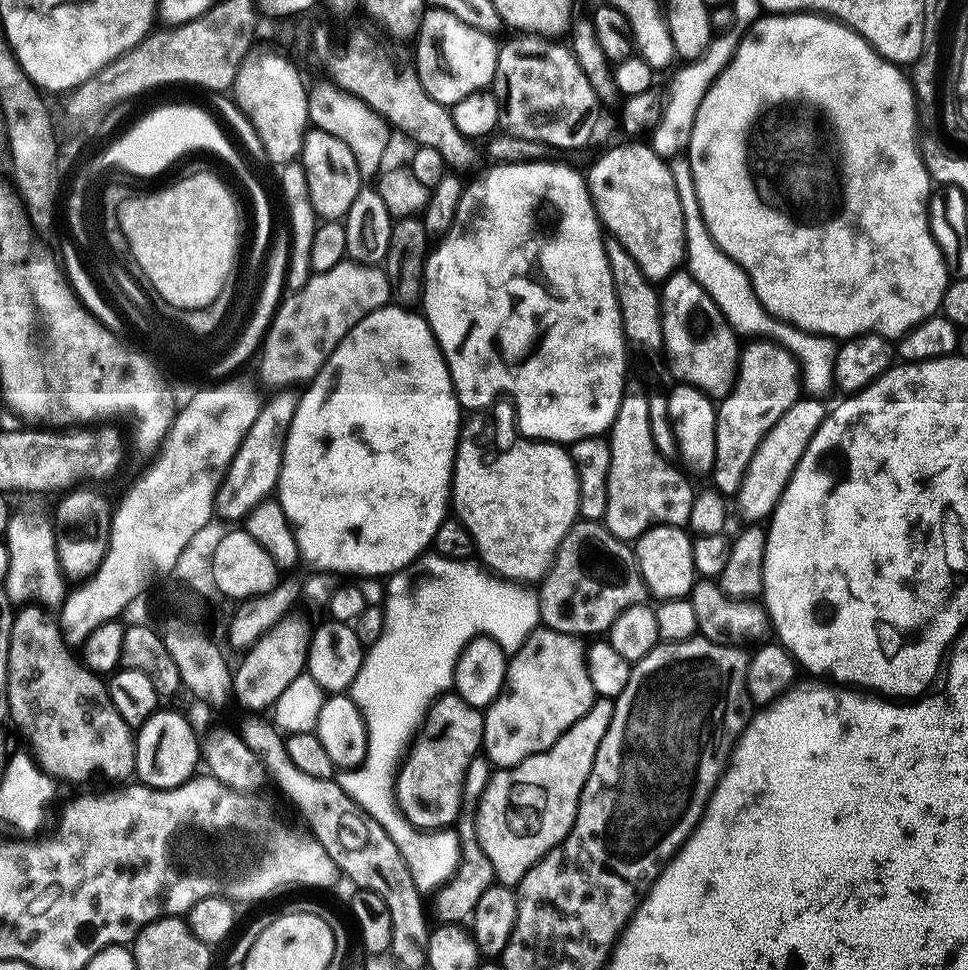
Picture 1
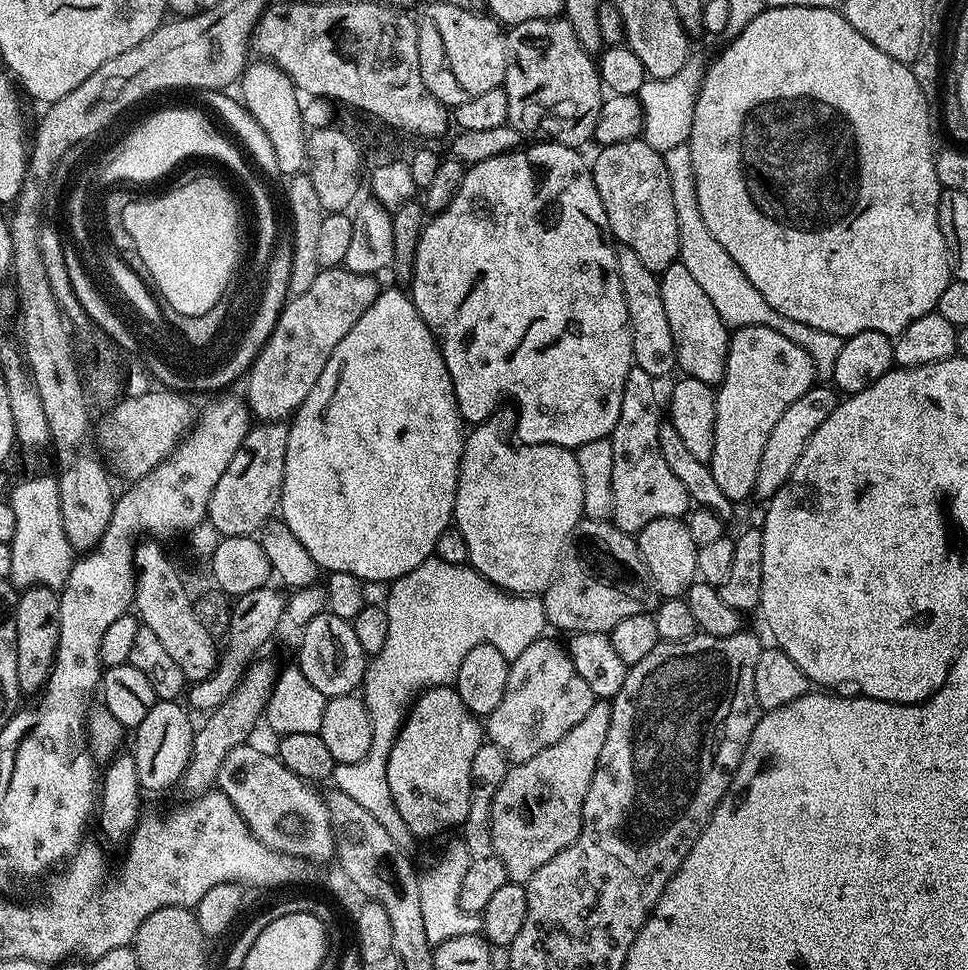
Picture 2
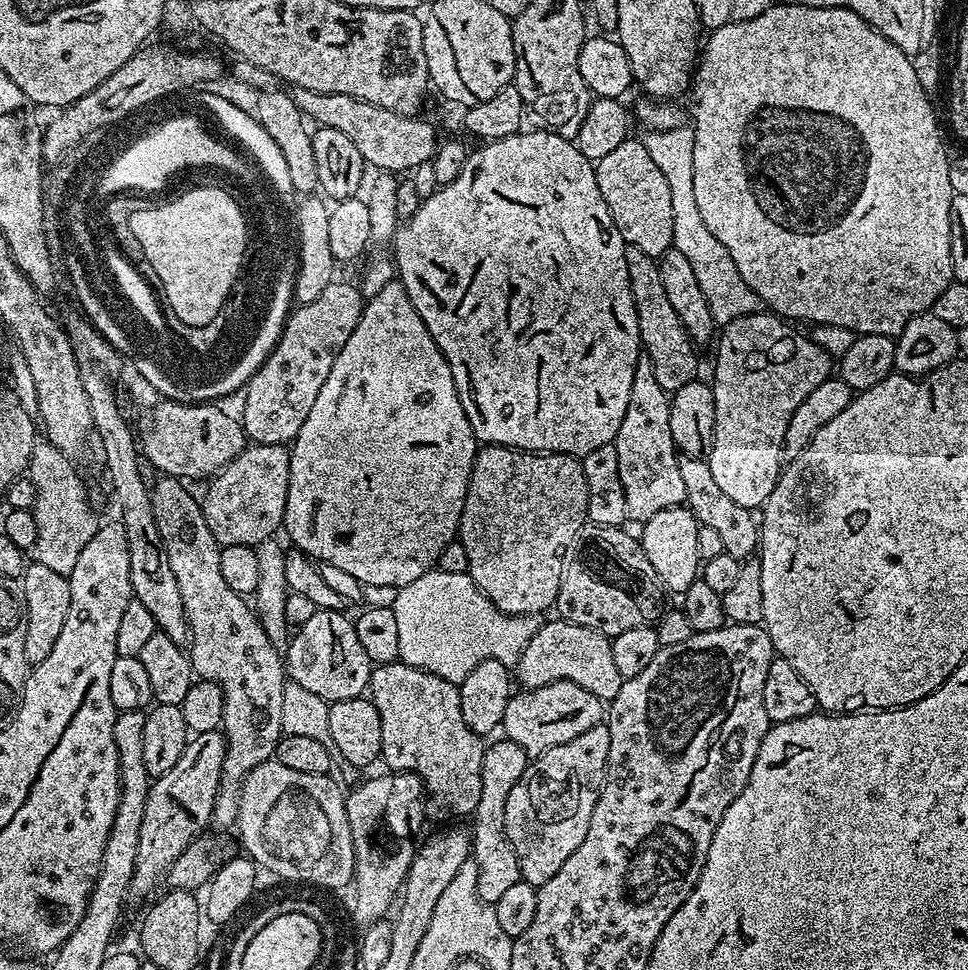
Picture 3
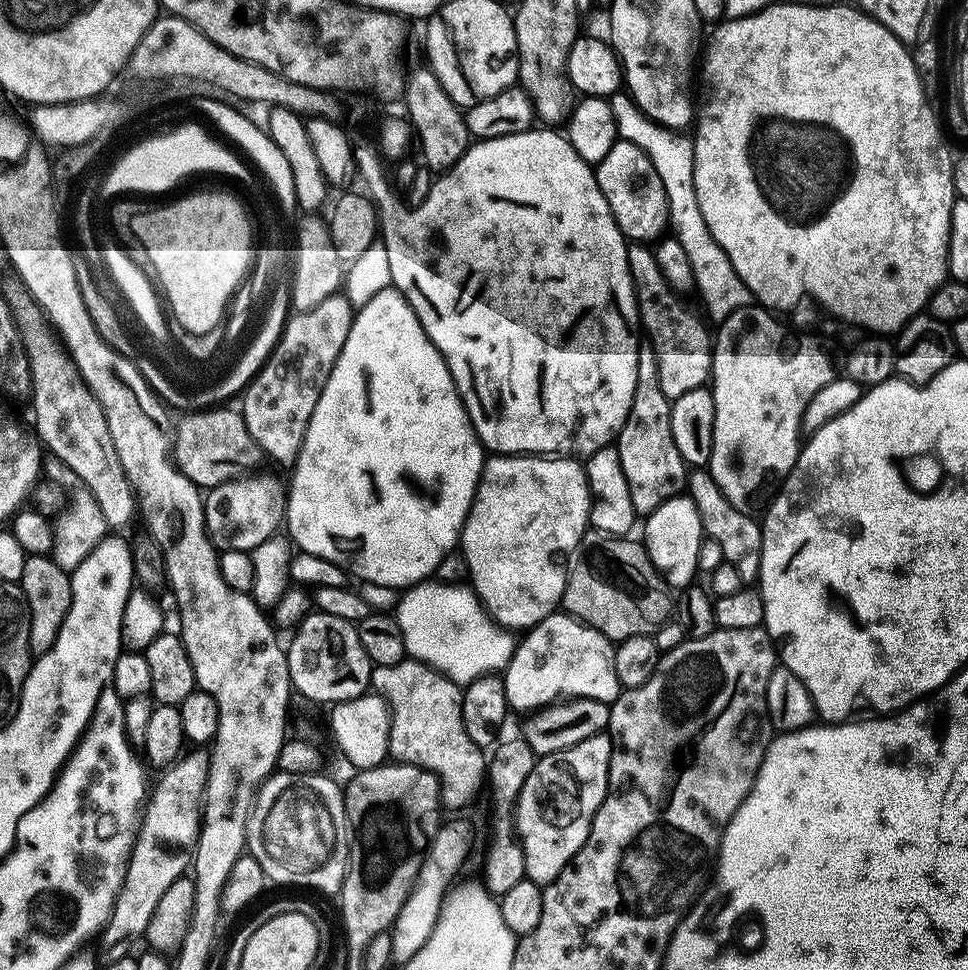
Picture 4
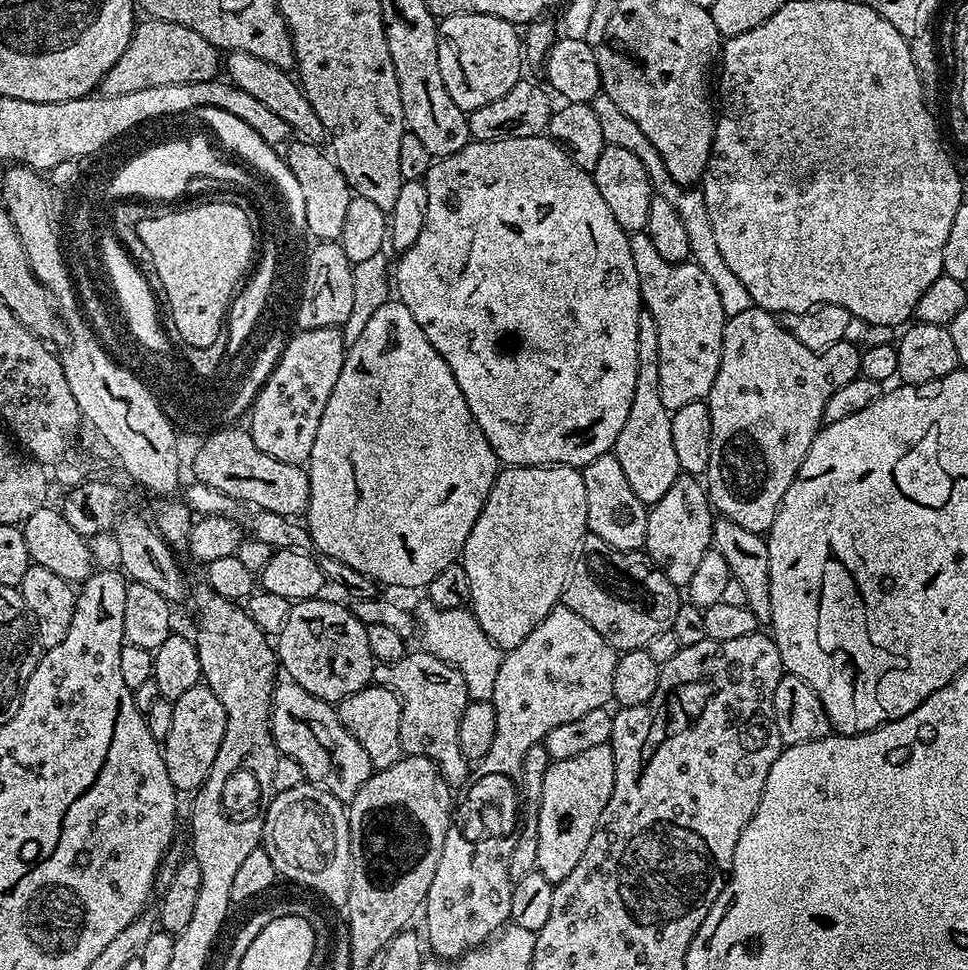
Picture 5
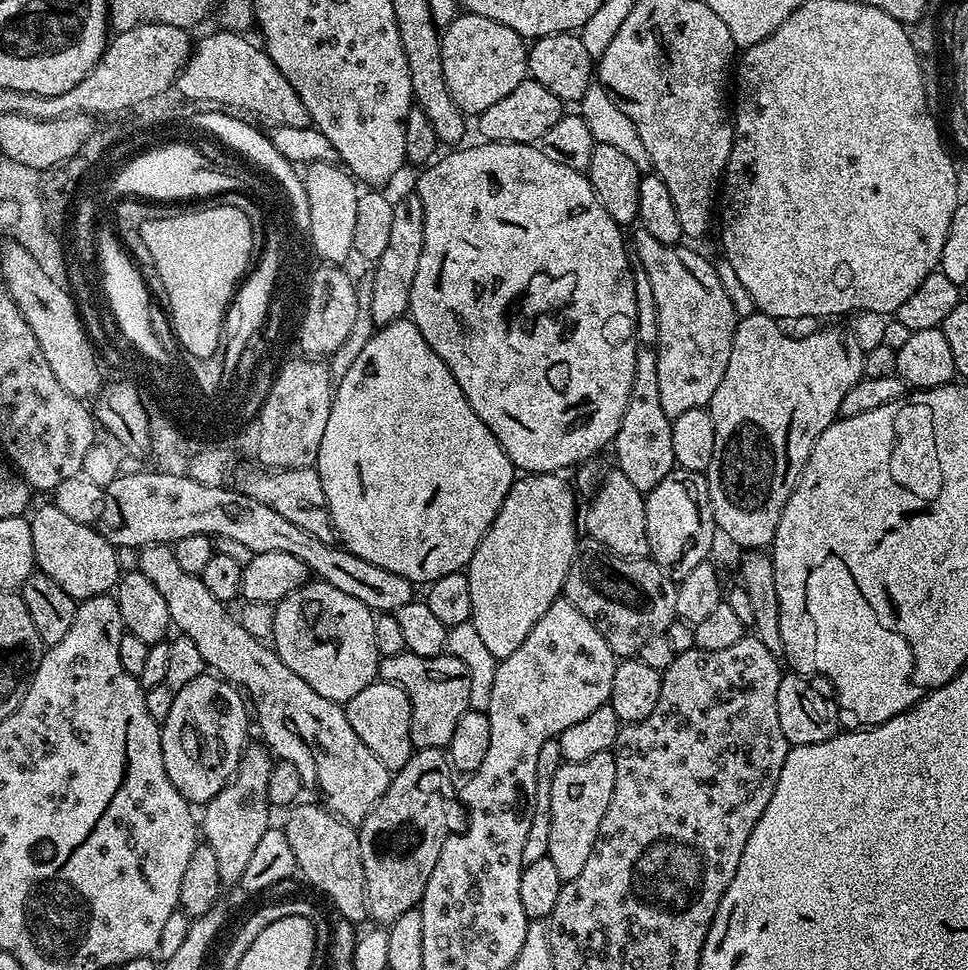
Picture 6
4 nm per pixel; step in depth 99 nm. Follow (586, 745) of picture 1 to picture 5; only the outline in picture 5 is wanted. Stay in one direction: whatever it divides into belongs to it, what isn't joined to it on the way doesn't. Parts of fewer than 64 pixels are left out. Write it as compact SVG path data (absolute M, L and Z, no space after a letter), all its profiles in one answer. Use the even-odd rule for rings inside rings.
M611 743L593 746L582 754L574 754L574 758L552 760L546 770L546 778L542 778L542 798L538 810L538 862L536 871L543 874L552 885L562 882L574 866L586 854L586 846L590 846L590 838L602 818L602 810L606 810L606 802L610 802L610 794L614 790L614 754Z

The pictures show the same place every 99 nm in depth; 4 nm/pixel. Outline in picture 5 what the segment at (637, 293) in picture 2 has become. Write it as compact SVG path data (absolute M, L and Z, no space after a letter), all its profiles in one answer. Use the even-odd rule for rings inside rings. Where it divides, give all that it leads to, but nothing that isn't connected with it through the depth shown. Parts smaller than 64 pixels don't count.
M647 231L631 233L628 241L634 270L638 270L640 299L658 330L658 390L662 394L662 406L674 413L686 406L686 402L707 398L714 386L724 341L726 317L722 301L702 266L666 262Z

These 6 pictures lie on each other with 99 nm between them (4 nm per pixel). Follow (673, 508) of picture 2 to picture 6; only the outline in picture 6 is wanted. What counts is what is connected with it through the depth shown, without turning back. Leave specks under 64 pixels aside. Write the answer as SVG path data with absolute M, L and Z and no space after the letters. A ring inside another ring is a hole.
M633 267L634 290L636 291L636 334L641 345L636 349L636 369L634 382L630 390L630 402L626 402L626 414L620 423L620 429L614 441L616 448L615 467L631 484L638 486L642 493L650 493L666 474L677 467L674 458L674 442L672 441L672 420L662 410L662 397L658 394L658 366L656 365L656 339L658 338L658 310L654 306L654 293L650 291L650 278L646 278L646 270Z

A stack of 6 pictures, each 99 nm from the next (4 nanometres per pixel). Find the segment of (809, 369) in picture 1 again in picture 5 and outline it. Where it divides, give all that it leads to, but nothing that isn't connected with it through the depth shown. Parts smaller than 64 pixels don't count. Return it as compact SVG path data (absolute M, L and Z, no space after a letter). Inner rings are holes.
M601 94L591 101L591 105L598 114L598 122L602 125L605 141L630 150L630 154L638 154L638 158L642 158L642 166L646 166L646 170L650 174L655 195L666 198L666 202L670 202L670 206L674 206L674 210L678 210L678 218L682 218L682 226L686 228L686 238L690 240L691 263L702 266L702 270L710 278L710 282L714 282L714 290L718 290L718 299L722 301L725 317L742 314L744 308L753 307L750 290L746 290L742 286L742 278L738 278L738 274L734 274L734 270L730 270L726 258L722 258L722 250L718 250L714 229L710 226L710 214L706 214L703 191L682 186L670 178L670 174L666 170L666 162L662 162L662 154L658 154L658 150L654 148L650 138L646 138L646 134L642 134L642 130L638 130L637 124L630 122L630 118L626 118L626 114L622 114L622 110L618 110L618 106L614 106L610 97Z

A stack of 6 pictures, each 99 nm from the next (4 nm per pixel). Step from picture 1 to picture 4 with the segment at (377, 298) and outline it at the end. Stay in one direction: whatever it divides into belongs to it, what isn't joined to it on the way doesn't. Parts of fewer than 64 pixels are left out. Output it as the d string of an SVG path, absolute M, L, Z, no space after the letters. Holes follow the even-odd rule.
M344 294L333 296L310 312L289 315L276 348L244 388L242 413L245 424L268 460L276 464L288 460L295 465L314 406L318 406L330 370L334 370L342 346L346 346L353 315L354 309Z

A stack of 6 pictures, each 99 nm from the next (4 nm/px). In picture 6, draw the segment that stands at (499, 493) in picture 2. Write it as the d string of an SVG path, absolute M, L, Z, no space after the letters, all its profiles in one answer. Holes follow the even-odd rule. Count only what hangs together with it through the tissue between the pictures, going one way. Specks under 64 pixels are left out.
M524 474L516 479L502 502L502 510L498 510L490 530L486 530L482 542L478 542L478 550L474 550L474 558L470 558L468 563L466 571L472 607L470 622L474 630L478 630L486 650L494 654L497 662L510 658L510 654L514 654L514 650L518 650L518 646L526 642L538 618L542 618L542 614L550 610L555 600L561 599L568 571L578 551L577 493L573 485L569 481L568 485L564 478L560 474Z

